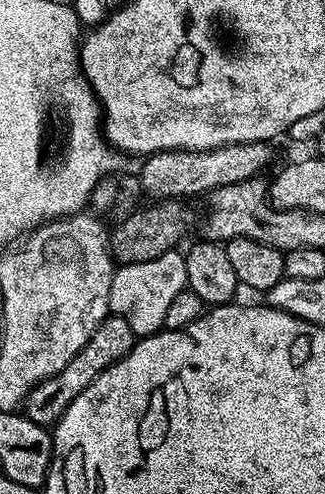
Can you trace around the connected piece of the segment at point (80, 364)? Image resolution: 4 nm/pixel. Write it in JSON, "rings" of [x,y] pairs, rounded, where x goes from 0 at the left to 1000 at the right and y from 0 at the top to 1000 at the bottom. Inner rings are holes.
{"rings":[[[329,640],[308,656],[308,664],[295,664],[271,696],[246,704],[234,723],[185,753],[172,753],[172,761],[135,769],[83,802],[74,816],[80,844],[126,862],[163,864],[209,826],[209,818],[222,818],[222,810],[234,810],[234,802],[246,802],[246,794],[258,794],[258,785],[271,785],[271,777],[283,777],[283,769],[308,761],[308,753],[320,753],[335,741],[366,733],[412,702],[415,690],[418,680],[406,664],[394,664],[394,648],[360,640]]]}

